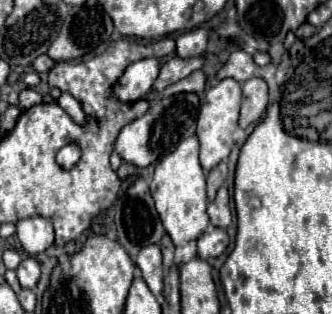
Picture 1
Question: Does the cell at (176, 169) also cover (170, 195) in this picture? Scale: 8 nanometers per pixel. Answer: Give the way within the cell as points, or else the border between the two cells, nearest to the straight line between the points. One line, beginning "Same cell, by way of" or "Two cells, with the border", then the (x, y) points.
Same cell, by way of (171, 182)

